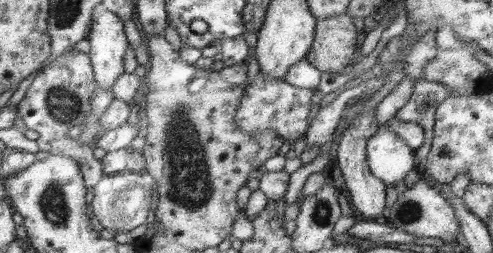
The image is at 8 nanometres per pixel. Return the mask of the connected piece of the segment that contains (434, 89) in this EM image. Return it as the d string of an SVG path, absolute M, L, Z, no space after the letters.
M427 80L415 81L413 94L409 97L409 103L405 104L401 110L396 112L396 118L419 123L425 130L427 137L419 150L420 164L427 158L432 145L432 134L434 127L434 116L437 106L447 100L449 90L445 84L439 82L429 82Z

